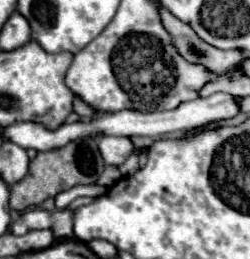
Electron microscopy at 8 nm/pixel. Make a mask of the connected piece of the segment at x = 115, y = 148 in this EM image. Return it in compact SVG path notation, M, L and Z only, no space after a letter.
M101 137L101 139L97 139L97 143L99 143L103 161L107 165L115 165L115 167L119 167L133 151L133 143L129 137Z

